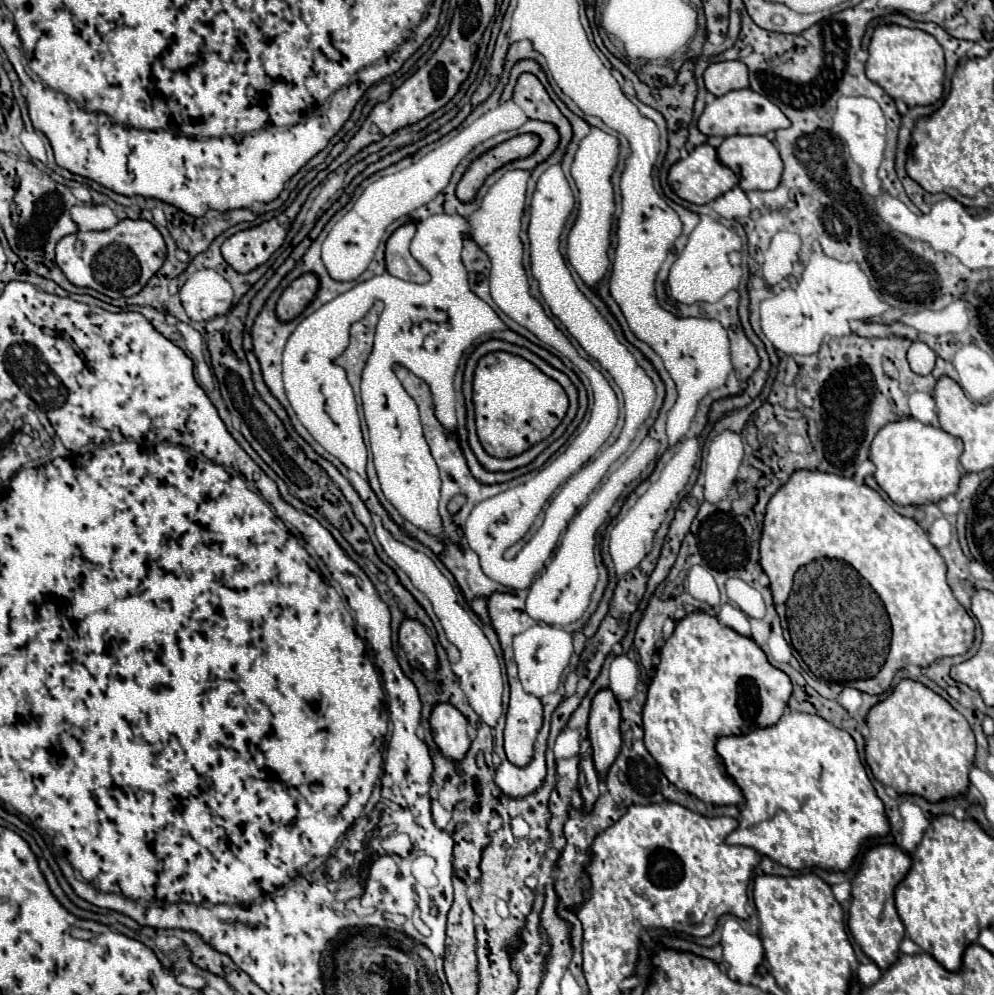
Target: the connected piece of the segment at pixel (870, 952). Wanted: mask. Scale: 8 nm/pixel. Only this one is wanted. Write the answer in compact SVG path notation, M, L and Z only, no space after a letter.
M880 844L870 848L852 880L852 906L848 914L848 928L854 940L862 946L866 956L886 970L898 958L898 944L904 938L904 924L894 906L894 888L910 870L910 854L894 844Z

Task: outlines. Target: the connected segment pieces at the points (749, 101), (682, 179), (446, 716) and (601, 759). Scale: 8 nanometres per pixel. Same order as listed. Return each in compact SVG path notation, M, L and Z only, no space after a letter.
M750 88L742 90L732 90L714 102L706 104L700 120L698 120L698 130L706 136L734 136L734 134L766 134L770 130L778 128L788 128L790 120L780 112L776 104L772 104L766 96L756 94Z
M702 144L702 146L696 146L688 158L684 160L678 160L670 172L668 172L668 184L670 188L686 202L692 202L692 204L708 204L712 202L714 198L718 198L720 194L728 192L730 188L734 188L738 184L738 178L736 174L722 166L716 158L716 150L710 146L710 144Z
M436 704L430 716L432 736L440 752L450 760L462 760L470 748L470 738L466 734L468 720L452 704Z
M610 688L600 690L590 708L588 736L594 750L594 764L598 774L604 778L610 764L620 752L620 706Z

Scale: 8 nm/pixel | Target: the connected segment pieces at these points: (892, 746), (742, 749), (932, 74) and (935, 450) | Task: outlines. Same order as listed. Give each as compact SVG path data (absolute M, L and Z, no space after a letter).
M904 678L896 688L878 704L874 704L866 714L868 738L866 738L866 762L878 782L894 788L898 794L918 794L928 802L938 802L942 798L952 798L968 788L968 770L974 764L976 740L966 718L956 712L942 696L926 688L922 682Z
M786 710L782 718L768 728L754 728L740 736L720 736L716 752L722 756L726 772L744 794L738 828L726 838L729 845L754 848L758 854L792 870L812 866L846 870L866 838L890 832L884 804L868 780L852 736L816 714Z
M884 24L874 28L868 52L866 76L894 100L904 100L906 106L928 106L940 100L944 92L944 52L934 36L916 28Z
M902 418L886 424L874 436L870 446L870 460L876 466L874 478L878 486L900 506L938 502L958 490L958 458L962 454L962 440L944 432L942 428L924 424L916 418Z

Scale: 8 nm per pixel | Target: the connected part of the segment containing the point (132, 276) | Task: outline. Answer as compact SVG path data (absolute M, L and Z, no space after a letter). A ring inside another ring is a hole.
M120 220L110 230L78 232L64 236L56 246L56 264L74 286L92 288L108 298L138 294L160 270L166 258L162 234L148 220ZM84 240L84 250L76 252L74 242Z

